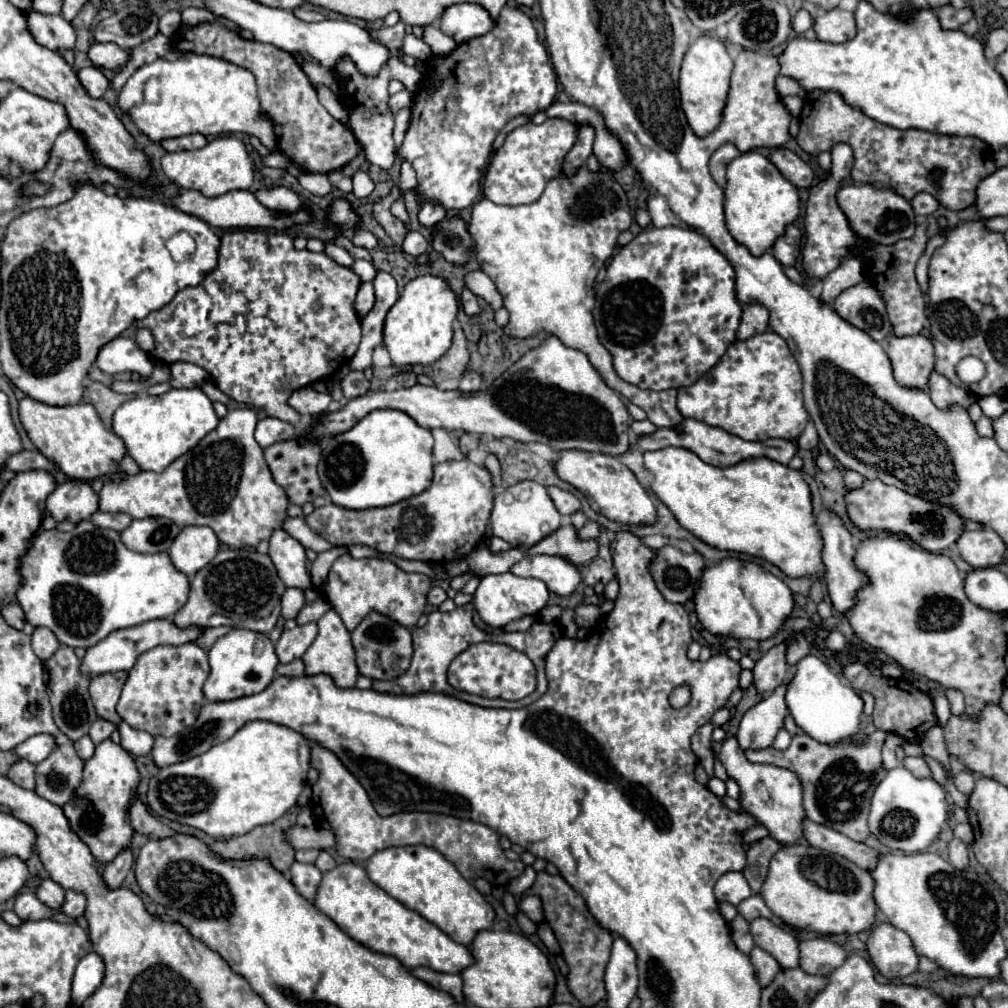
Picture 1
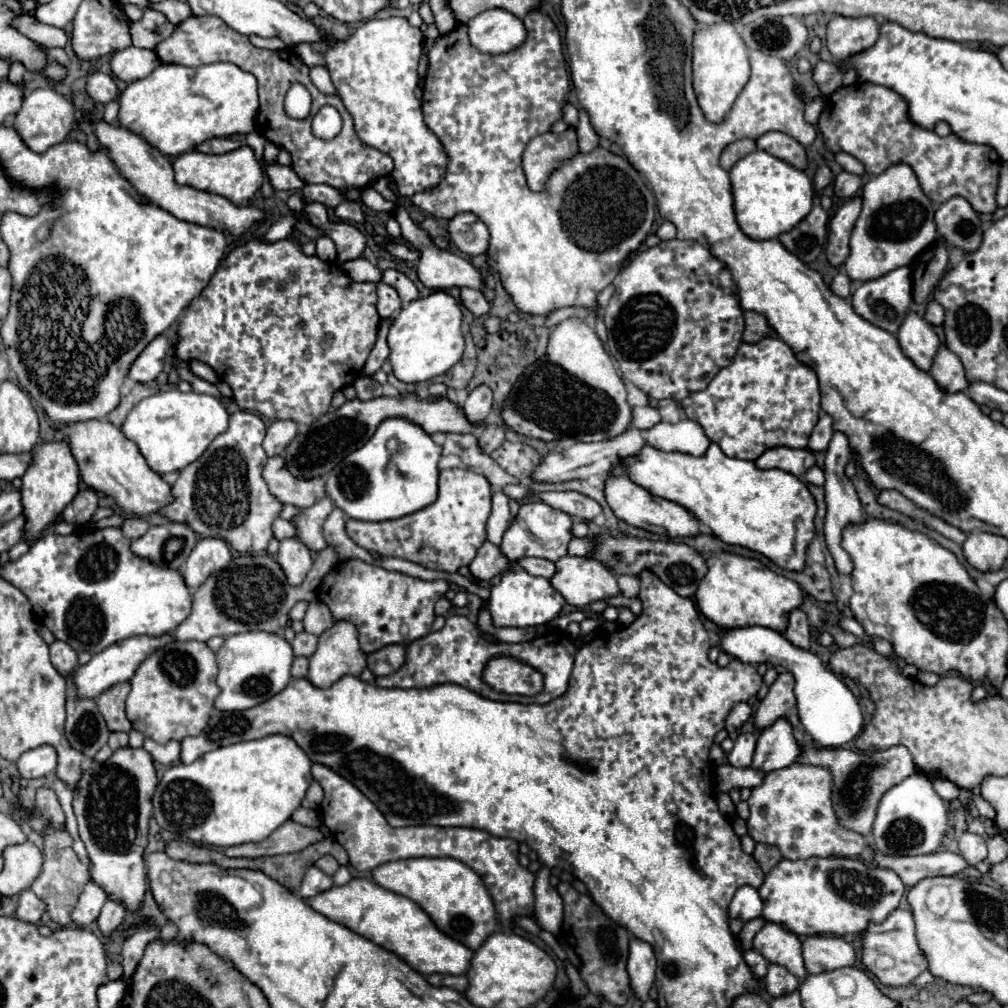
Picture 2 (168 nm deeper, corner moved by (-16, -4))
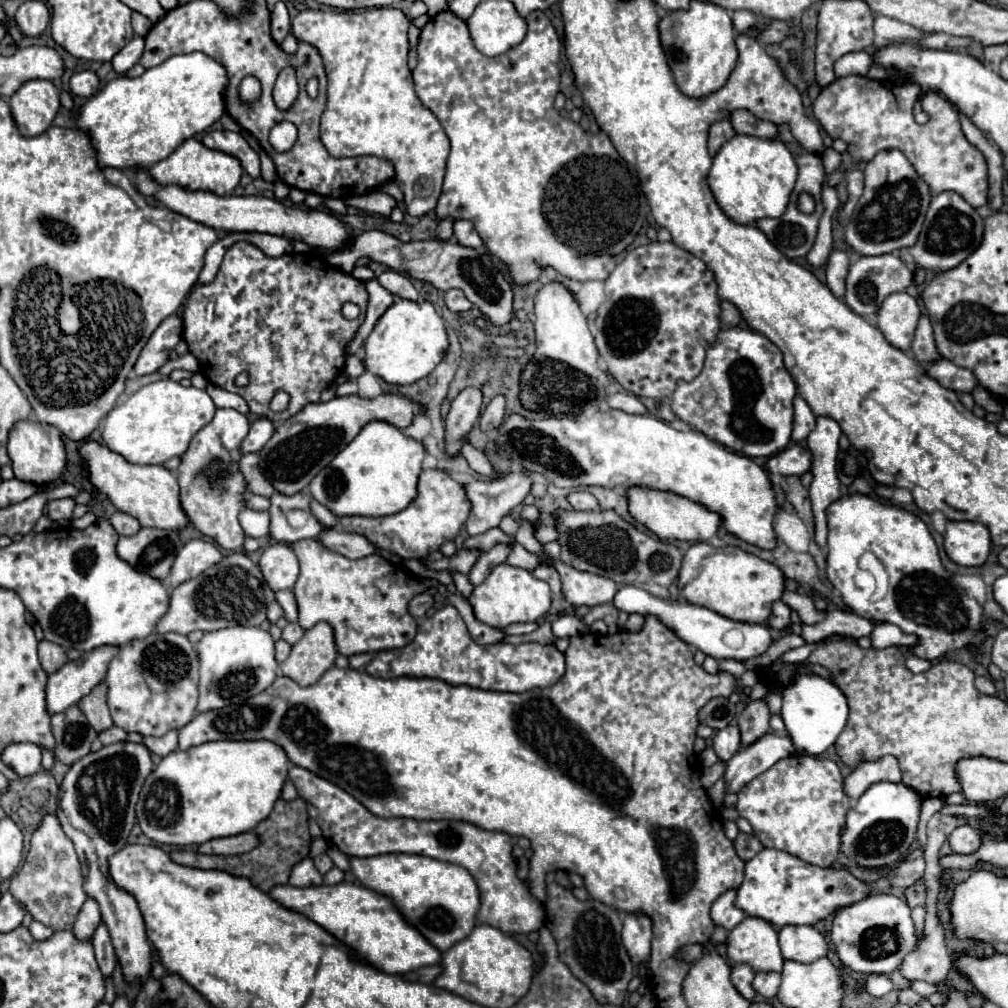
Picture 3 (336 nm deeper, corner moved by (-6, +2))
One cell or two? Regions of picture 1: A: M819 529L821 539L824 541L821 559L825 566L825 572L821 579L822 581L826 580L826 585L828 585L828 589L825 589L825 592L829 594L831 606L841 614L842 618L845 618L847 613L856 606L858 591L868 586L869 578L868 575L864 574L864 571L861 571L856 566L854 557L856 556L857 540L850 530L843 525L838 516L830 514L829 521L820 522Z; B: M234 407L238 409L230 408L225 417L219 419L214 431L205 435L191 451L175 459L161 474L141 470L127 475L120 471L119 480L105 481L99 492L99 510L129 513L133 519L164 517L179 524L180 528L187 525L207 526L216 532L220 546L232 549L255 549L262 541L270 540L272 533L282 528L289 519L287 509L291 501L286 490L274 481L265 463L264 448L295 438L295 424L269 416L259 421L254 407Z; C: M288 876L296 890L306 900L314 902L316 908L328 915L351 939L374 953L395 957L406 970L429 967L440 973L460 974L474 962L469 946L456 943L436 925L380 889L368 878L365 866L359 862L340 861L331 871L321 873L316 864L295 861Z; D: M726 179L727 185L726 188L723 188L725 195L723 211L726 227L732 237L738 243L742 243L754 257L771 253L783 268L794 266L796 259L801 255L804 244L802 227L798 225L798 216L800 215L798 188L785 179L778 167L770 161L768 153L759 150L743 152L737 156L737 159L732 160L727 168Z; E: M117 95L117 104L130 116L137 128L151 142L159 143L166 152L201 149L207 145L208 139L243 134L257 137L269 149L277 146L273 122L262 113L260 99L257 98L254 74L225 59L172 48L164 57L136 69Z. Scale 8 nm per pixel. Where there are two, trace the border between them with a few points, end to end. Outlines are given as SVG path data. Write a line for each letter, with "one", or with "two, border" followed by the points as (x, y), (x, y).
A: one
B: two, border (258, 420), (253, 437), (263, 448)
C: two, border (323, 873), (318, 887), (314, 901)
D: two, border (797, 223), (790, 224), (785, 229), (773, 243), (771, 252)
E: two, border (208, 138), (203, 134), (193, 133), (164, 138), (158, 142)

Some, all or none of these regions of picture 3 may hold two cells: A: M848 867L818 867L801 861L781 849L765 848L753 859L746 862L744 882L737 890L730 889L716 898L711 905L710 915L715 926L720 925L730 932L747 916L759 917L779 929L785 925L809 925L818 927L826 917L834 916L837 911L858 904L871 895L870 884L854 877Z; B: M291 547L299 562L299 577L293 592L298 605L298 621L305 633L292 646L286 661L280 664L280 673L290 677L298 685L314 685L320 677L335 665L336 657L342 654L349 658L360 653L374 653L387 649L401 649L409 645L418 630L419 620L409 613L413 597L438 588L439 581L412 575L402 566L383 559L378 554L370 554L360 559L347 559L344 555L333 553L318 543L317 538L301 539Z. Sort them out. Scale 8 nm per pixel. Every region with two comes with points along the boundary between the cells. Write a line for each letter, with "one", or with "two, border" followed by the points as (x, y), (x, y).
A: two, border (737, 890), (734, 903), (747, 915)
B: two, border (305, 630), (320, 621), (328, 623), (333, 631), (335, 647), (339, 653)

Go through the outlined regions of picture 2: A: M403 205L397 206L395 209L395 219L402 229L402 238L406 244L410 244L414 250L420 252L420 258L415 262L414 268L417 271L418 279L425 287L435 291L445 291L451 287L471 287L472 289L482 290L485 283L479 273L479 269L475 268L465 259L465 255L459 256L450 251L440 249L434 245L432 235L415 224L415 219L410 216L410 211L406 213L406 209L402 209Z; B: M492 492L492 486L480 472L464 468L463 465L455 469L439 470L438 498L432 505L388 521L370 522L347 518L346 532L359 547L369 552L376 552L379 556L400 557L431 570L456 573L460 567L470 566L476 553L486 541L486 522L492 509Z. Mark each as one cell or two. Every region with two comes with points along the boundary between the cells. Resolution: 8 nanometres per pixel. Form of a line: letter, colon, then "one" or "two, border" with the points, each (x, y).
A: one
B: one

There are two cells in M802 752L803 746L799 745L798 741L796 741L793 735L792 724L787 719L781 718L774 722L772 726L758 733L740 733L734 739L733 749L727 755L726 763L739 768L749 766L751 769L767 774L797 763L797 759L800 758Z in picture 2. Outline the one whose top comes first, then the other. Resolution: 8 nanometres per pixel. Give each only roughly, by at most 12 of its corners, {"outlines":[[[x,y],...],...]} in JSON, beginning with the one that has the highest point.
{"outlines":[[[785,718],[757,733],[751,769],[797,763],[803,746]],[[740,733],[727,755],[727,764],[752,764],[757,733]]]}

